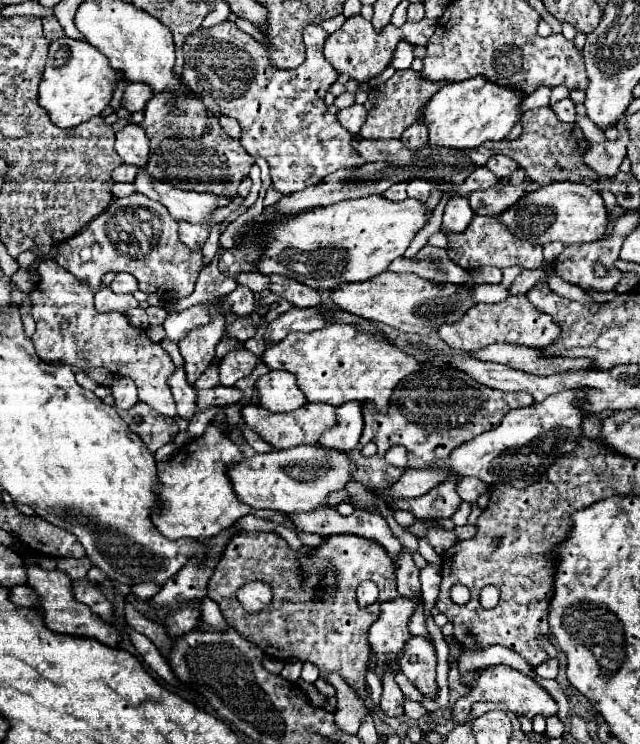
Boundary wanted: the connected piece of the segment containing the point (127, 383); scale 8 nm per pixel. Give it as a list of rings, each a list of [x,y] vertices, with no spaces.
[[[118,376],[112,384],[112,396],[116,400],[116,408],[130,408],[138,402],[136,384],[128,376]]]

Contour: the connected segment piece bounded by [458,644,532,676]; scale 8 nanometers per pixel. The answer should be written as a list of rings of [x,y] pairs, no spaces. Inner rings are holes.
[[[486,646],[486,648],[464,648],[460,658],[458,658],[458,670],[460,670],[460,676],[466,676],[466,674],[472,674],[472,672],[478,672],[486,666],[496,666],[496,664],[506,664],[510,668],[516,668],[524,674],[532,674],[532,666],[522,658],[518,656],[516,652],[512,652],[510,648],[504,648],[504,646]]]

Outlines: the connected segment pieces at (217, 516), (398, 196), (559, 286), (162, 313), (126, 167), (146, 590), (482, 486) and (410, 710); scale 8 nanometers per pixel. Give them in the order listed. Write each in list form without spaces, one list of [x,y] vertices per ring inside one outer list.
[[[208,424],[206,432],[196,438],[194,442],[188,442],[186,446],[182,446],[178,450],[178,454],[174,454],[172,458],[158,462],[158,478],[162,482],[162,512],[152,514],[154,526],[158,528],[160,534],[164,534],[170,540],[178,540],[178,538],[196,538],[196,540],[208,540],[212,536],[216,536],[218,532],[230,528],[238,518],[246,516],[252,512],[250,506],[246,506],[244,502],[238,500],[236,492],[232,490],[232,482],[226,474],[226,464],[236,464],[242,462],[242,452],[238,450],[238,446],[224,434],[224,430],[220,430],[216,424]]]
[[[396,182],[396,184],[392,184],[392,186],[384,192],[384,198],[388,198],[388,200],[404,200],[404,198],[406,198],[406,182]]]
[[[544,262],[542,265],[544,270],[548,270],[548,284],[550,284],[550,288],[556,292],[556,294],[562,294],[564,298],[570,298],[570,300],[578,300],[578,302],[582,302],[582,304],[594,304],[596,300],[588,294],[588,292],[584,292],[582,288],[578,288],[578,286],[572,286],[572,284],[568,284],[568,282],[562,282],[558,276],[554,276],[552,274],[552,266],[549,263]]]
[[[148,306],[146,308],[146,314],[148,314],[148,320],[150,320],[152,326],[162,324],[166,320],[166,316],[168,316],[168,312],[162,306]]]
[[[122,164],[122,166],[118,166],[112,172],[112,180],[114,182],[134,182],[136,172],[138,172],[138,166],[134,166],[134,164]]]
[[[134,584],[132,588],[130,588],[130,592],[136,596],[136,598],[140,598],[140,600],[148,600],[148,598],[152,598],[156,592],[160,590],[160,586],[154,586],[154,584]]]
[[[462,478],[462,482],[458,484],[458,494],[460,494],[460,498],[464,500],[464,502],[468,502],[468,504],[476,504],[476,500],[484,494],[484,492],[488,492],[488,484],[486,482],[482,482],[482,480],[478,480],[478,478]]]
[[[404,700],[404,714],[412,720],[420,720],[426,714],[426,708],[420,702],[412,702],[412,700]]]

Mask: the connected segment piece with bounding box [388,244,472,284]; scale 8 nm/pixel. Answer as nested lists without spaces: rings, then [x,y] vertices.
[[[426,244],[418,256],[414,258],[396,258],[388,270],[392,272],[414,272],[432,282],[450,282],[450,284],[466,284],[470,280],[470,272],[462,270],[456,262],[452,262],[442,248],[434,248]]]

